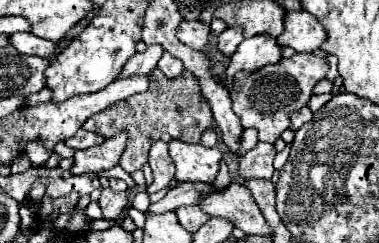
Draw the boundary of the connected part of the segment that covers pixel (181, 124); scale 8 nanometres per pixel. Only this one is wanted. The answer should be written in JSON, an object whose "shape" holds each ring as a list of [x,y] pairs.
{"shape":[[[156,68],[152,74],[152,84],[146,92],[130,96],[126,100],[120,100],[120,102],[108,106],[108,110],[96,112],[92,118],[88,118],[88,122],[84,122],[84,128],[90,132],[98,132],[104,138],[110,138],[112,134],[116,134],[120,130],[128,130],[130,138],[128,138],[128,144],[120,158],[120,166],[128,174],[132,174],[146,164],[150,146],[156,140],[160,140],[160,136],[164,132],[170,134],[172,138],[182,140],[182,142],[196,144],[196,142],[200,142],[200,138],[206,130],[216,128],[210,106],[202,100],[200,90],[192,84],[196,84],[196,78],[192,78],[192,74],[188,74],[188,72],[182,72],[180,78],[168,80]]]}

